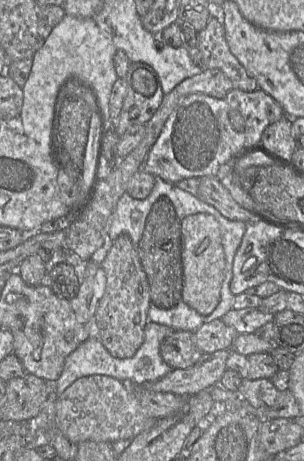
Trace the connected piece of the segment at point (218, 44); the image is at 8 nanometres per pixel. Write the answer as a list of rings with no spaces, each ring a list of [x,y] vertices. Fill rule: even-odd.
[[[211,17],[206,27],[198,32],[198,48],[202,53],[202,69],[218,69],[222,71],[232,82],[233,88],[245,92],[252,92],[258,89],[258,83],[255,78],[250,76],[244,66],[232,54],[228,46],[225,29],[221,17]]]

